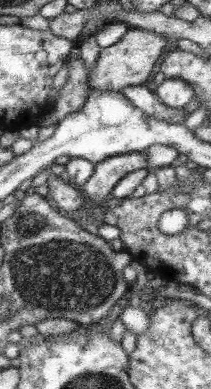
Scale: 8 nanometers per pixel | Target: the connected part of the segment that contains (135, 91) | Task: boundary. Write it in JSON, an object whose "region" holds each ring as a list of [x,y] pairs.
{"region":[[[129,85],[120,91],[126,96],[134,107],[141,109],[146,115],[154,117],[160,121],[168,123],[184,123],[186,119],[186,109],[172,109],[160,101],[156,92],[148,89],[146,85]]]}

